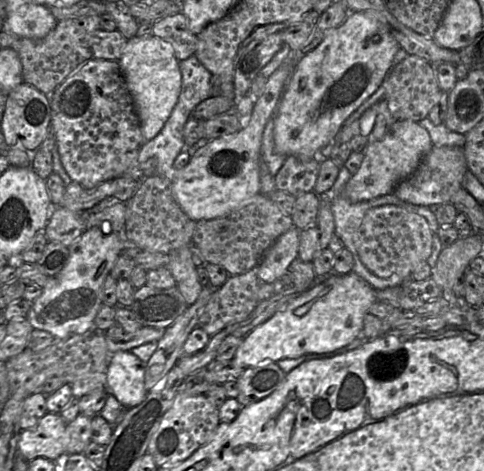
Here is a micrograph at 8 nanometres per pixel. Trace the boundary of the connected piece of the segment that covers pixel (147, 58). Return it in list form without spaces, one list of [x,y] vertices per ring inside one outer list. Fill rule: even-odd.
[[[154,35],[129,39],[118,61],[140,121],[143,141],[154,138],[163,128],[177,103],[182,76],[172,46]]]

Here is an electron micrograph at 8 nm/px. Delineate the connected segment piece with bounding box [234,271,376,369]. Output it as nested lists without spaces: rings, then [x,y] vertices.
[[[355,272],[332,274],[287,303],[243,338],[234,360],[246,369],[307,354],[326,353],[351,343],[362,329],[364,315],[376,302],[375,289]]]

